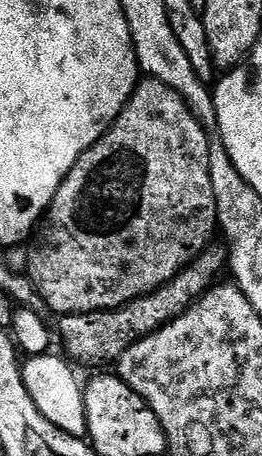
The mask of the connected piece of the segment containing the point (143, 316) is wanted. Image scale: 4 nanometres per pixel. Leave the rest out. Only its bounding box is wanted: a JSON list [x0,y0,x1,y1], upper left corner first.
[55,246,226,366]

